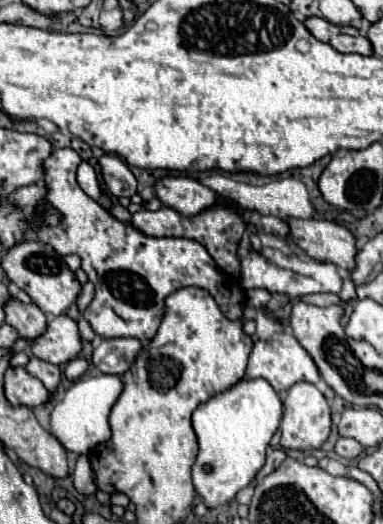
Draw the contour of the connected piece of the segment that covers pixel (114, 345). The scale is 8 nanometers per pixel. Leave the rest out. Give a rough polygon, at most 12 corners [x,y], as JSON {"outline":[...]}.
{"outline":[[102,339],[94,365],[124,375],[142,351],[138,339]]}

